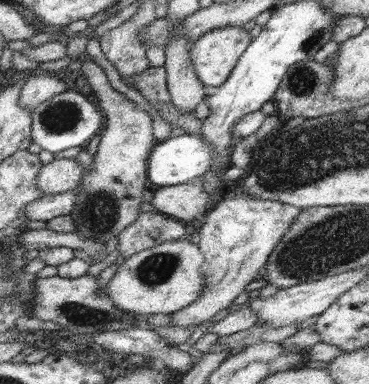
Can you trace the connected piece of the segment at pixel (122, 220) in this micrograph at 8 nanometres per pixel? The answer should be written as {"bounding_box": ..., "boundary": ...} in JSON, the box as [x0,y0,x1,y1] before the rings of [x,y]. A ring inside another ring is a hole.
{"bounding_box":[68,56,155,244],"boundary":[[[91,56],[79,60],[78,64],[98,99],[98,105],[105,115],[105,125],[97,154],[92,157],[91,169],[85,170],[77,187],[75,205],[68,215],[74,219],[79,235],[106,244],[140,217],[139,207],[143,203],[141,193],[147,185],[147,157],[155,149],[155,137],[151,133],[151,117],[113,89],[101,65]]]}

